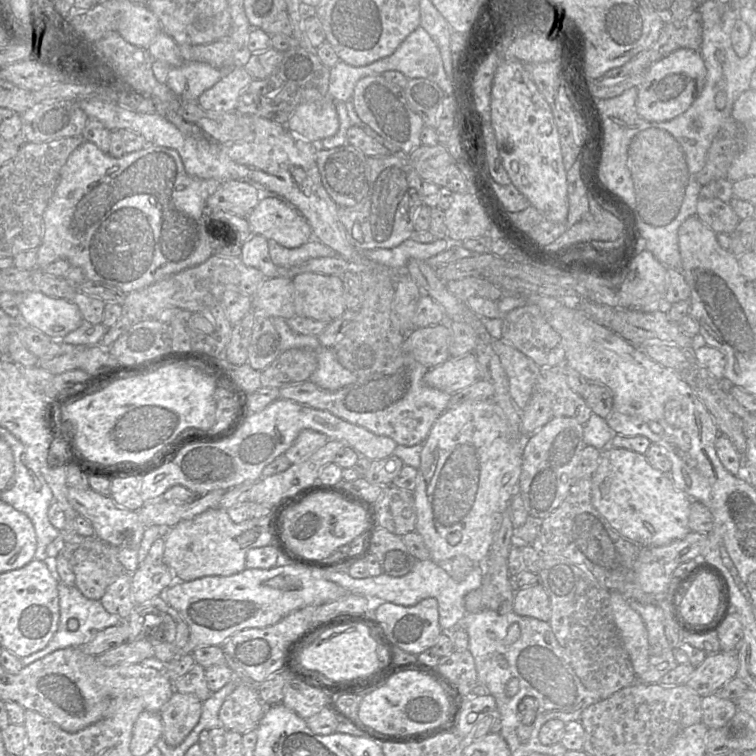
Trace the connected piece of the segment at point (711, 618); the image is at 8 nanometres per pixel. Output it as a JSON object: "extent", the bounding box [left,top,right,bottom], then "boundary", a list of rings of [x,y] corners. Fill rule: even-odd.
{"extent":[680,572,723,624],"boundary":[[[703,572],[686,591],[680,612],[690,623],[712,624],[720,617],[722,602],[723,592],[719,580]]]}

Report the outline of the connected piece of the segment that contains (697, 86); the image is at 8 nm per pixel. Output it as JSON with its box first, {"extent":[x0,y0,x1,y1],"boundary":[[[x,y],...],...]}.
{"extent":[636,49,707,122],"boundary":[[[678,49],[655,62],[637,87],[636,109],[649,122],[665,122],[684,113],[700,95],[706,82],[707,69],[698,51]]]}

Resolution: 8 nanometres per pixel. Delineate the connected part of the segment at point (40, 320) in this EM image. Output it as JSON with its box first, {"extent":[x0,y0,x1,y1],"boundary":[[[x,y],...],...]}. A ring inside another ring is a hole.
{"extent":[16,292,83,340],"boundary":[[[41,292],[16,294],[19,321],[53,340],[61,340],[83,322],[79,308],[68,299],[54,298]]]}

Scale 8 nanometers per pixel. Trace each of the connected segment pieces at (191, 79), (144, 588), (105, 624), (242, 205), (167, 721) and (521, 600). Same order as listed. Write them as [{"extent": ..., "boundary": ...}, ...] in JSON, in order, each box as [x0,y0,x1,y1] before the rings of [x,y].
[{"extent":[166,62,223,102],"boundary":[[[185,62],[171,69],[166,84],[182,102],[197,102],[199,96],[223,75],[221,70],[208,63]]]},{"extent":[131,559,180,604],"boundary":[[[144,559],[131,573],[131,595],[136,604],[142,604],[180,581],[166,564],[154,564]]]},{"extent":[20,583,124,666],"boundary":[[[59,583],[58,586],[59,598],[59,626],[48,644],[41,650],[32,653],[28,656],[20,658],[24,666],[55,652],[56,650],[65,649],[69,647],[78,647],[89,642],[96,632],[105,628],[116,626],[124,619],[116,614],[109,613],[101,604],[100,601],[92,600],[85,597],[78,588],[74,586],[65,586]]]},{"extent":[206,180,262,218],"boundary":[[[230,180],[221,182],[217,191],[212,194],[206,205],[247,218],[262,199],[262,192],[249,181]]]},{"extent":[159,691,202,746],"boundary":[[[175,691],[159,712],[163,723],[163,739],[178,746],[197,726],[202,702],[194,695]]]},{"extent":[513,584,551,622],"boundary":[[[537,584],[516,590],[513,612],[548,622],[551,617],[551,604],[543,586]]]}]

